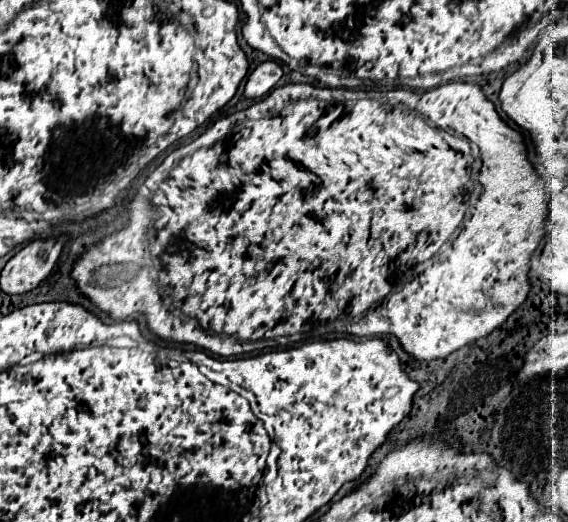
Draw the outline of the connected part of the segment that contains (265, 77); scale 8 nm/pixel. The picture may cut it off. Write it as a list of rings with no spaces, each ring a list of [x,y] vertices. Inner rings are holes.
[[[265,61],[261,63],[247,79],[247,85],[245,85],[245,97],[247,99],[261,99],[265,97],[275,85],[277,81],[283,77],[283,71],[281,67],[275,63],[275,61]]]

